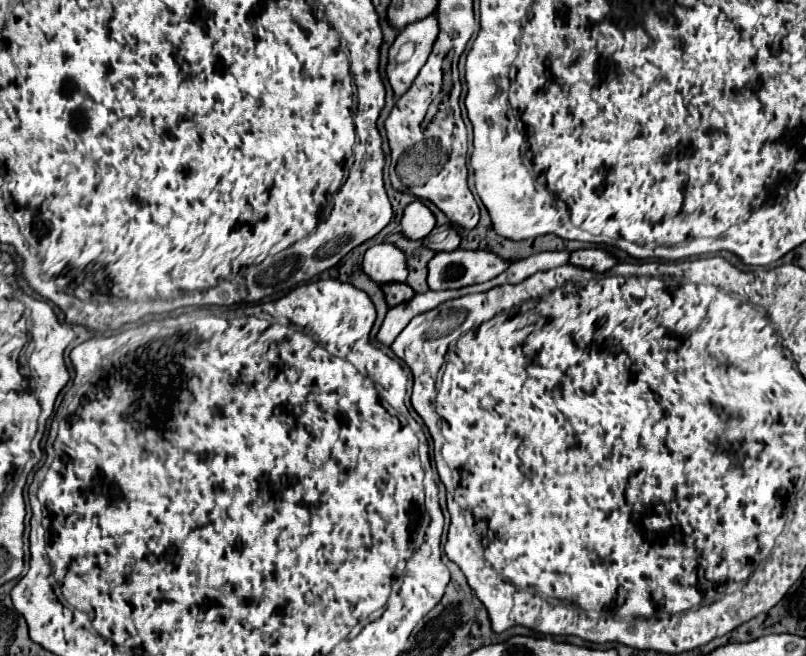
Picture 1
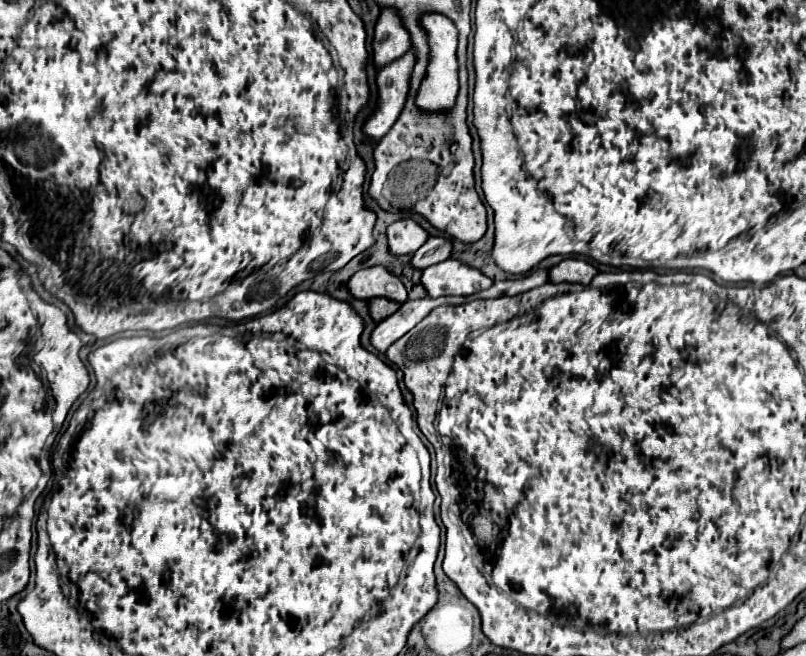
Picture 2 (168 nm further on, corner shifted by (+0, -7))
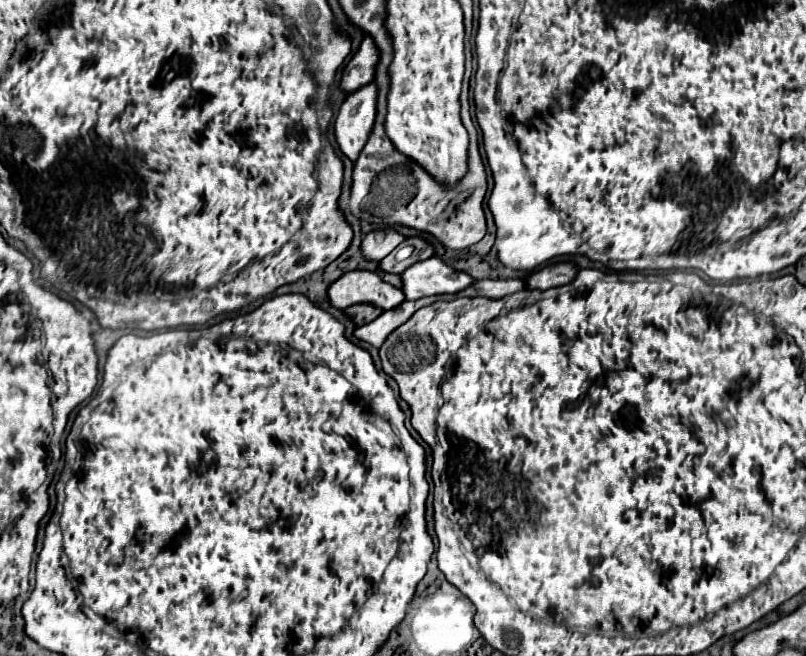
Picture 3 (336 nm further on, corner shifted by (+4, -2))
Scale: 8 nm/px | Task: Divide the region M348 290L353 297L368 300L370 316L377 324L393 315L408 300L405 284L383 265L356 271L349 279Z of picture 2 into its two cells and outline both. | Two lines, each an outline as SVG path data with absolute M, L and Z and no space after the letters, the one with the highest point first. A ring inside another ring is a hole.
M383 265L356 271L349 279L348 290L353 297L363 300L383 297L401 304L408 300L405 284Z
M374 297L374 299L368 299L368 304L370 316L377 324L390 315L393 315L393 313L395 313L399 307L401 307L401 303L383 297Z

